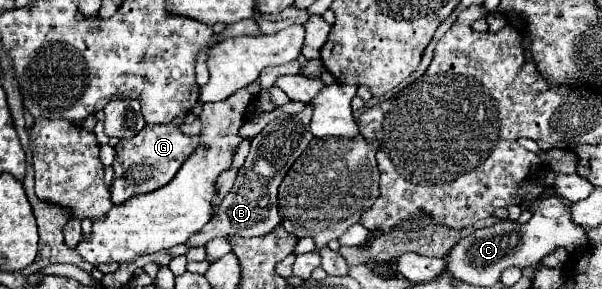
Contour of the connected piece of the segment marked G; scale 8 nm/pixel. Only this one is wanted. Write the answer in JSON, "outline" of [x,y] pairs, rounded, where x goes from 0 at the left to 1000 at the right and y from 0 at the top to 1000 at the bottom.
{"outline":[[[244,429],[234,464],[201,484],[191,512],[191,616],[181,644],[188,706],[204,706],[221,678],[254,664],[274,644],[301,581],[301,567],[314,547],[314,533],[327,512],[331,471],[311,471],[301,457],[294,429]]]}

